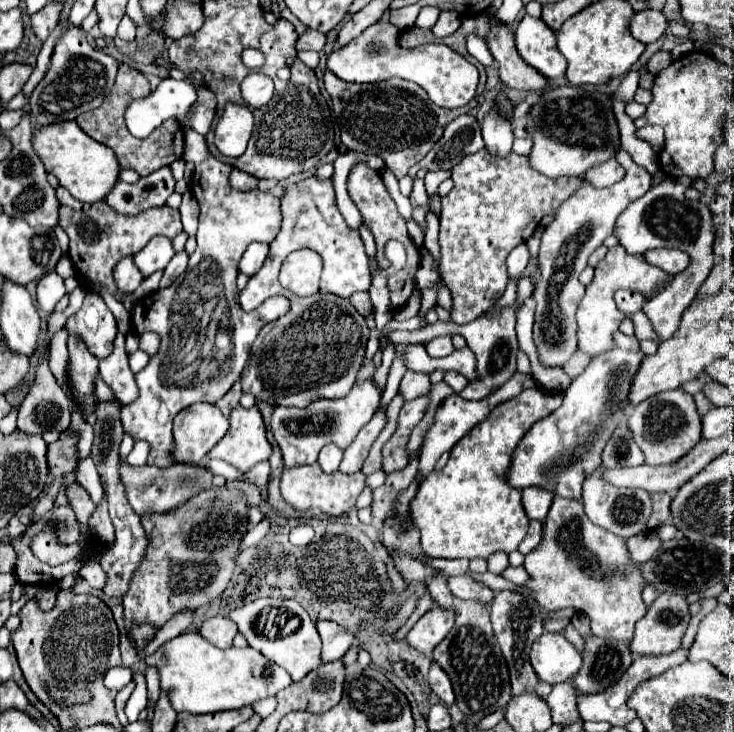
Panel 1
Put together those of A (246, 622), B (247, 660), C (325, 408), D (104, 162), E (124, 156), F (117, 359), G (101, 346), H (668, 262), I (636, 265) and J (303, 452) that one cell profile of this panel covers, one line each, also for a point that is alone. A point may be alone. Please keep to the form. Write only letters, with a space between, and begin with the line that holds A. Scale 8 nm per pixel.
A
B
C J
D
E
F
G
H
I

